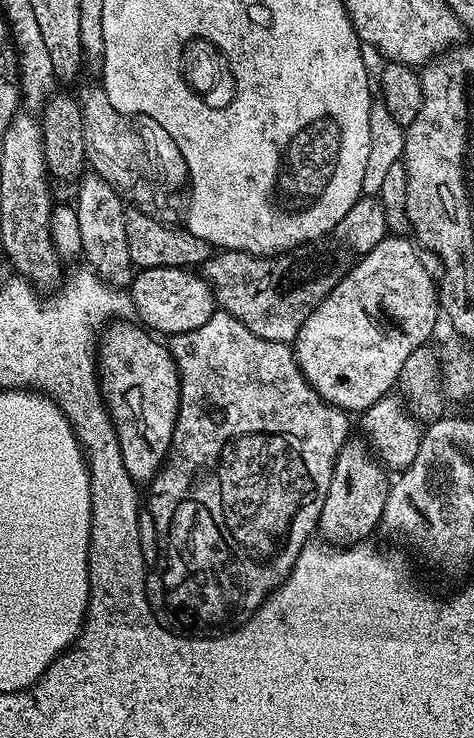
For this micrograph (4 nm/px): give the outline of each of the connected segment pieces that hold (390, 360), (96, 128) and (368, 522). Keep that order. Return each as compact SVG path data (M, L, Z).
M389 234L374 250L363 253L338 286L312 311L294 341L296 361L327 404L349 414L363 414L397 387L402 366L406 366L406 360L418 346L432 338L437 318L440 318L437 281L424 269L419 251L407 235Z
M103 87L88 88L82 95L85 154L91 171L99 174L131 207L150 214L164 224L175 225L176 192L183 193L188 179L188 163L182 158L174 138L146 114L122 114L110 106Z
M349 438L340 447L340 453L334 466L334 474L330 478L330 490L326 494L326 502L320 515L321 539L329 545L345 548L353 544L367 541L368 536L381 527L386 502L390 476L383 464L376 459L376 453L363 438Z

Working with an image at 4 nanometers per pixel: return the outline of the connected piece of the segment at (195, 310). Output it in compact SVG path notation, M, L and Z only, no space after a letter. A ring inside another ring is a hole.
M141 268L132 277L130 295L143 327L164 338L198 330L218 311L212 288L203 275L186 268Z

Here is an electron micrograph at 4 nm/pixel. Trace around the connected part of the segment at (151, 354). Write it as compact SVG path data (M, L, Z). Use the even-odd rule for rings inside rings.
M132 322L111 323L99 341L100 389L104 391L104 405L116 427L126 470L137 482L151 482L172 445L180 410L180 371L167 343L161 342L151 331L128 323Z

